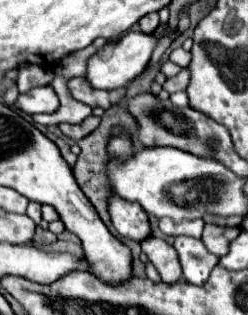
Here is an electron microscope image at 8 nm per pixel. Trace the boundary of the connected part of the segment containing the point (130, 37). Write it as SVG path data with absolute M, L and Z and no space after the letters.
M165 24L163 36L155 36L155 34L143 34L143 32L127 32L119 42L107 42L91 60L87 66L87 74L85 78L89 80L89 84L93 88L101 88L101 90L113 90L113 88L123 88L127 86L129 80L133 80L137 74L141 74L157 46L157 42L161 38L171 38L175 36L177 30L171 28L169 24Z

